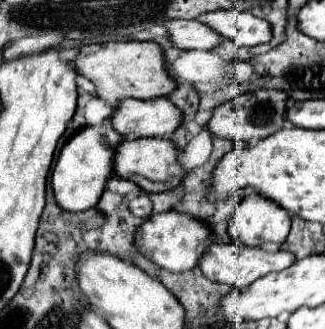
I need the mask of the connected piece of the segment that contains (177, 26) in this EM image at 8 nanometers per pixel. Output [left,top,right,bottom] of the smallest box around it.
[164,20,222,50]

